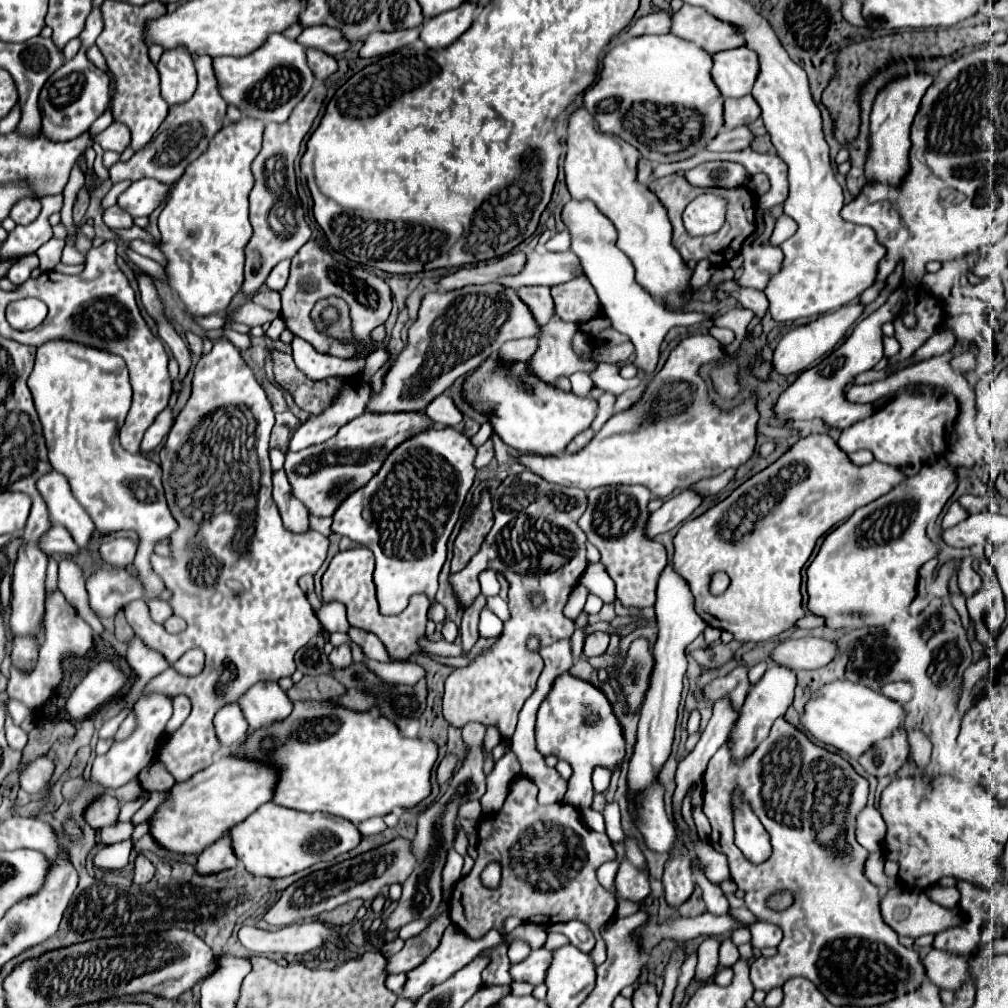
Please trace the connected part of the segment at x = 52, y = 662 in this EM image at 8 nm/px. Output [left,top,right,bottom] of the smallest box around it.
[7,591,93,709]

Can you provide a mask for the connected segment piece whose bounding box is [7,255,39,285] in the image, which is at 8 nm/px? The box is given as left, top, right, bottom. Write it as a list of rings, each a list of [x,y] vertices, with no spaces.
[[[27,255],[25,259],[21,259],[17,265],[13,265],[13,267],[9,269],[7,279],[9,279],[11,283],[15,283],[15,285],[21,285],[23,281],[27,281],[27,279],[29,279],[31,271],[33,271],[37,265],[39,265],[37,255]]]

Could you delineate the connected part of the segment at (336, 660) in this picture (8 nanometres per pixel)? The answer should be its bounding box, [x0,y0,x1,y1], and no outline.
[329,645,351,669]

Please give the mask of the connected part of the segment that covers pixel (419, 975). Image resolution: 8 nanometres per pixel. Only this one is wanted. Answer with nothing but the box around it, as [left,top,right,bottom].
[401,925,505,999]

